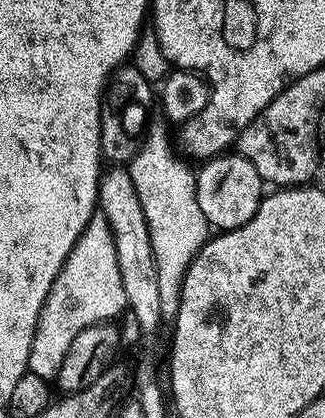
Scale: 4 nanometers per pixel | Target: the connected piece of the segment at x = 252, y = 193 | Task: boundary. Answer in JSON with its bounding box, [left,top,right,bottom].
[196,154,264,230]

